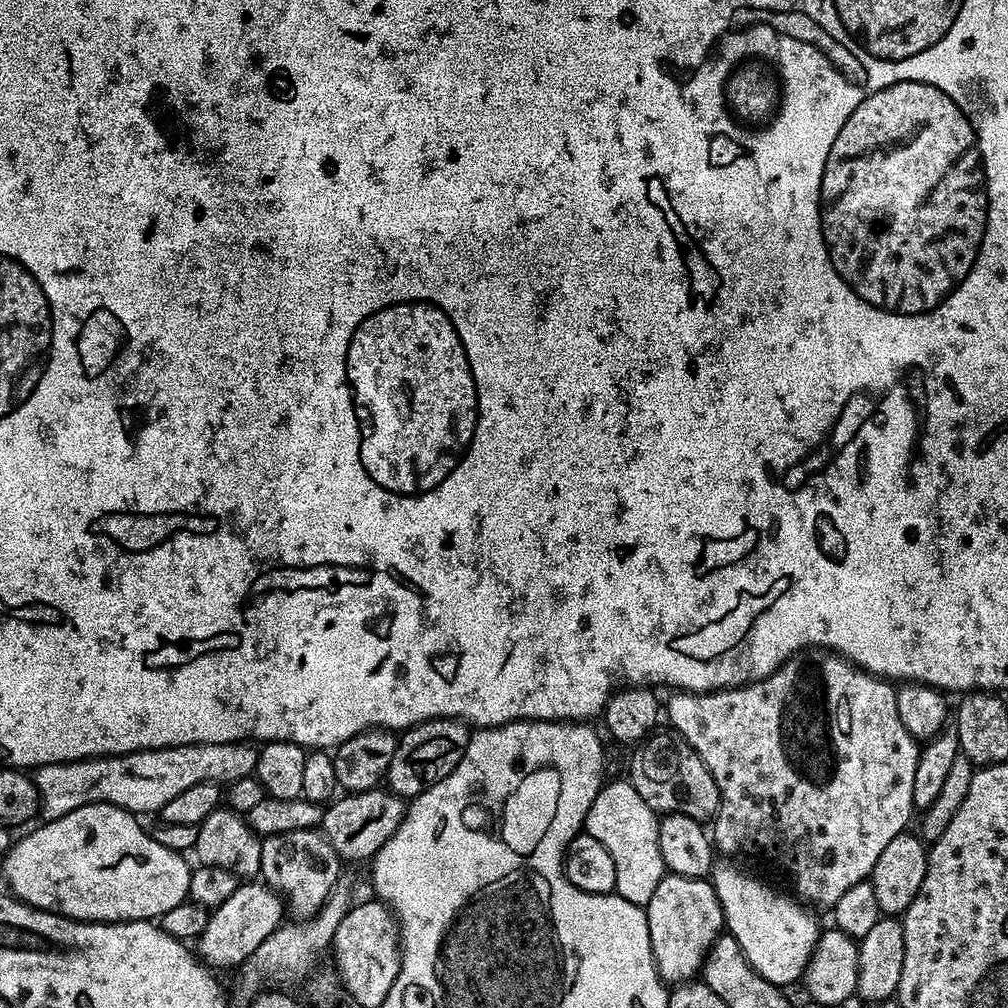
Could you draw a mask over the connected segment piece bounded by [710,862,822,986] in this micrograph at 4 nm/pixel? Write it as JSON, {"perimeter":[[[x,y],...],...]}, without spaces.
{"perimeter":[[[732,862],[724,863],[728,864],[717,863],[713,867],[710,879],[720,899],[727,935],[738,942],[752,969],[766,982],[781,986],[789,986],[795,980],[797,983],[808,969],[821,925],[816,925],[813,913],[799,899],[783,896],[766,881],[735,868]]]}

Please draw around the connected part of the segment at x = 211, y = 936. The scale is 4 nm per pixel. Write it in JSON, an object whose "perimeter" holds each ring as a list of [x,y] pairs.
{"perimeter":[[[241,882],[222,906],[211,909],[206,930],[198,938],[198,955],[213,970],[235,969],[274,933],[285,916],[286,905],[279,892],[263,882]]]}

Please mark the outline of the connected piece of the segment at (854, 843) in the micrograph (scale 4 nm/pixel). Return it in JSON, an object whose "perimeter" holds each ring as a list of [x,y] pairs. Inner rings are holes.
{"perimeter":[[[813,648],[799,653],[798,658],[785,660],[778,670],[752,684],[743,684],[740,688],[722,688],[718,692],[676,690],[669,696],[672,697],[666,700],[666,720],[672,723],[669,725],[674,731],[694,749],[698,758],[706,762],[706,770],[710,770],[718,786],[720,809],[716,811],[710,824],[715,851],[725,852],[728,855],[725,857],[728,858],[732,858],[735,852],[745,852],[748,856],[765,856],[766,859],[773,860],[778,867],[788,871],[788,876],[792,879],[791,891],[805,905],[813,909],[831,909],[838,898],[842,898],[842,894],[850,890],[850,886],[871,877],[874,862],[878,862],[882,850],[886,850],[887,844],[909,827],[908,823],[914,815],[914,770],[918,770],[921,745],[908,733],[906,726],[902,726],[902,718],[898,718],[896,688],[889,681],[871,676],[834,652]]]}

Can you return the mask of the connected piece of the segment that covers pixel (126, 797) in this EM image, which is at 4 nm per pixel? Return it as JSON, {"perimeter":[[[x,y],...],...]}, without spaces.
{"perimeter":[[[251,743],[183,744],[177,748],[155,748],[125,756],[102,756],[74,760],[71,764],[43,764],[35,769],[36,789],[40,792],[42,812],[48,820],[62,818],[70,810],[87,804],[113,804],[133,814],[159,813],[170,798],[190,790],[190,786],[215,782],[230,786],[235,780],[253,775],[257,749]]]}

